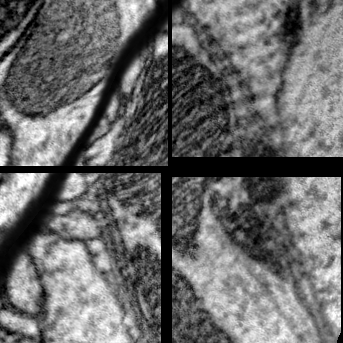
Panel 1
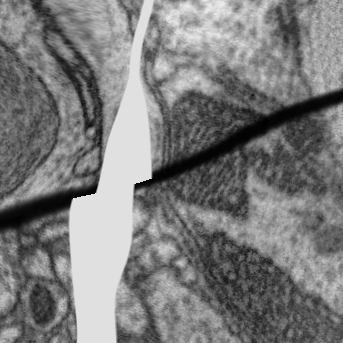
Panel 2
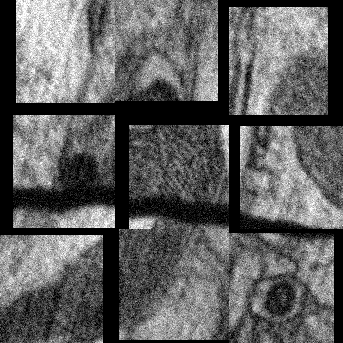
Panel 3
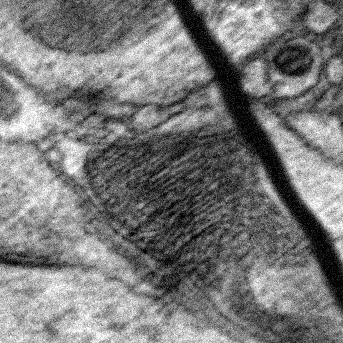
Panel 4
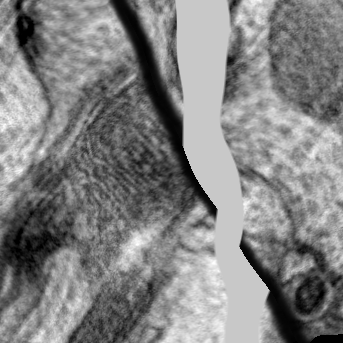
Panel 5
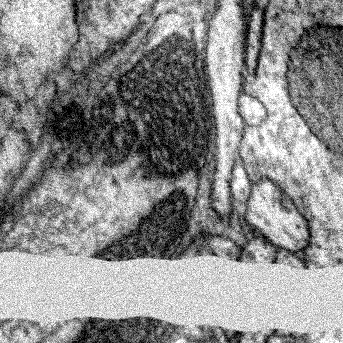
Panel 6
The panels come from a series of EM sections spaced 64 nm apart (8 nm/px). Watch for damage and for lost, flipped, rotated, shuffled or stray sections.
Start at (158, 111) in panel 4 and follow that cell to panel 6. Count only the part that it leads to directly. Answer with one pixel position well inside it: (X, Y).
(254, 113)

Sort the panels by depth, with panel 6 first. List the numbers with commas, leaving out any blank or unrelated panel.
6, 3, 2, 1, 5, 4

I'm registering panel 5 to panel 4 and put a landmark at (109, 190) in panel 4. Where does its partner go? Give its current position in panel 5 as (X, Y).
(136, 95)

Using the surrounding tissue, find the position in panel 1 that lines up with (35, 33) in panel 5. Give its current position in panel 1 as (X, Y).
(283, 22)

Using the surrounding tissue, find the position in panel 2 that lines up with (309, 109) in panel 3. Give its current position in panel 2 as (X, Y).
(11, 97)

